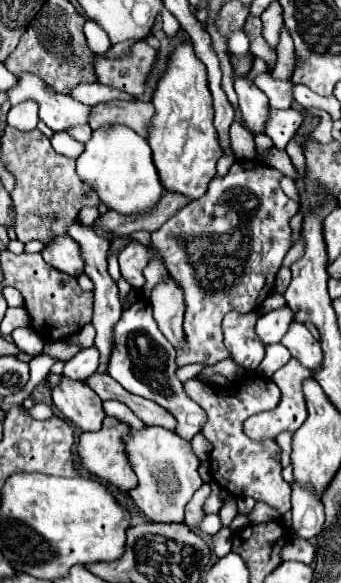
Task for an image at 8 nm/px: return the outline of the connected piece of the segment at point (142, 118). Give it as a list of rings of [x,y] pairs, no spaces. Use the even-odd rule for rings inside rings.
[[[112,100],[108,104],[92,106],[90,112],[88,124],[92,130],[106,124],[124,124],[140,136],[146,136],[146,124],[148,118],[152,118],[152,104],[142,100]]]

